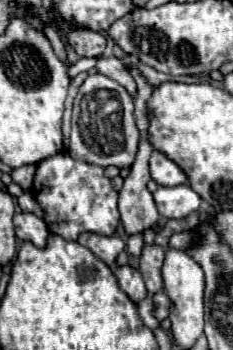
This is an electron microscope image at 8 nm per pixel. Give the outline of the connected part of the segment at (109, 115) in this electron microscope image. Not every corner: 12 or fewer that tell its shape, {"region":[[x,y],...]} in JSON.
{"region":[[89,75],[73,101],[69,155],[131,167],[139,131],[117,81]]}

